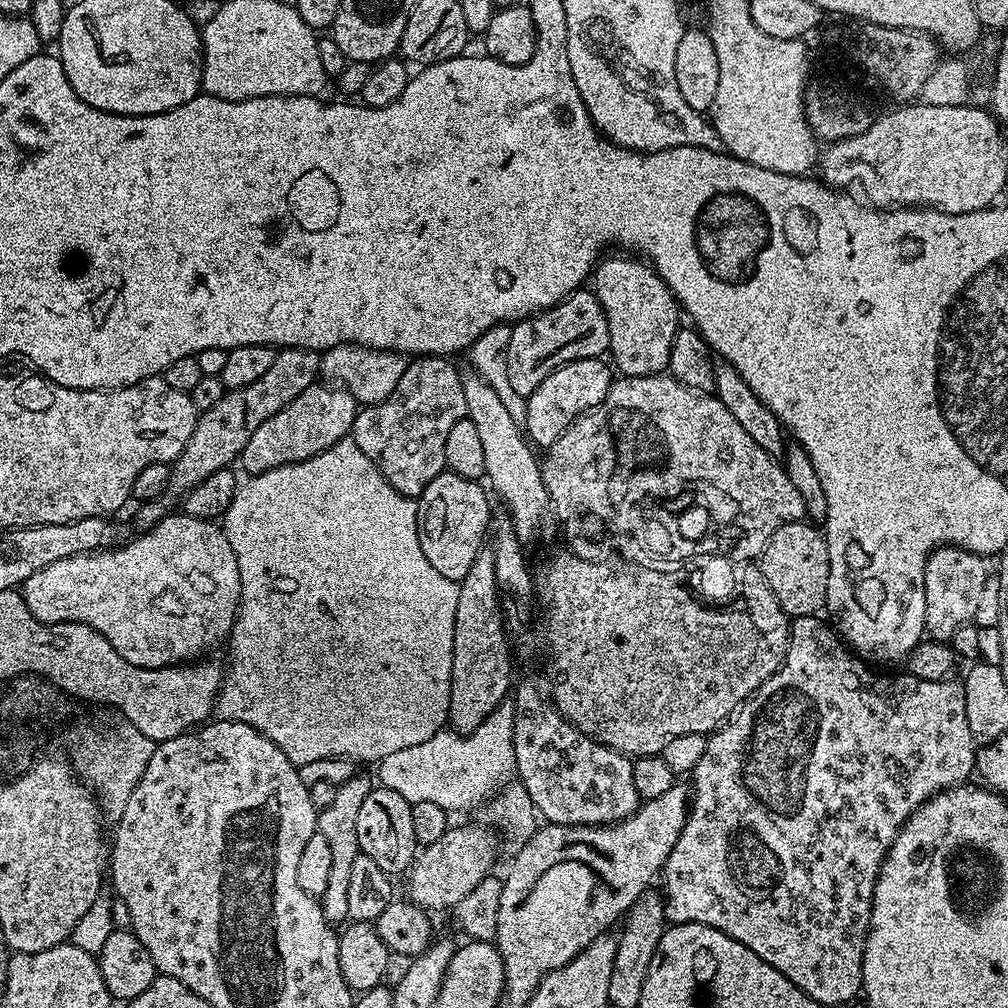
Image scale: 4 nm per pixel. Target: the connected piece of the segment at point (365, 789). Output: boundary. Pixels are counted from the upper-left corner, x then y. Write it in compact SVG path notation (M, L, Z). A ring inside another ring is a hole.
M355 774L348 780L336 784L336 793L330 801L330 806L319 809L316 826L326 838L326 843L330 845L331 865L330 879L326 886L326 894L318 897L320 905L324 910L324 916L329 924L340 926L348 920L350 910L350 870L354 866L354 858L362 855L358 846L358 813L362 811L362 802L366 794L373 790L373 781L370 782L361 774Z

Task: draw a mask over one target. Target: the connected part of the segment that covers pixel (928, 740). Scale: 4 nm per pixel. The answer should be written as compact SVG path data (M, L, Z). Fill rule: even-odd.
M819 615L798 616L791 621L788 629L788 649L784 655L784 661L780 663L780 669L777 670L757 692L753 692L752 695L736 709L734 715L727 723L717 728L715 732L707 737L708 745L705 748L705 753L701 761L698 762L696 768L690 773L690 779L692 779L690 788L692 793L690 796L690 811L686 818L686 826L682 826L682 834L678 834L678 842L674 842L674 850L670 850L670 854L666 858L662 873L662 881L664 880L664 888L668 891L668 896L666 895L666 899L664 900L664 919L669 925L705 924L711 928L722 930L730 938L742 942L742 946L754 950L754 954L758 954L758 958L762 958L762 962L774 966L774 970L778 970L786 978L790 978L790 982L794 982L794 986L798 986L810 998L814 998L814 1002L818 1002L821 1006L828 1006L828 1004L848 1004L856 995L858 997L861 995L862 985L864 983L864 979L862 978L862 962L864 961L864 947L866 946L868 930L872 923L874 886L876 885L876 879L880 873L882 862L888 857L890 846L896 841L896 836L899 834L901 826L905 824L906 821L916 813L916 809L919 808L921 804L925 804L931 796L944 791L945 788L954 788L958 784L963 784L973 775L978 741L970 734L970 722L966 722L966 690L959 679L927 680L926 678L918 678L911 674L903 674L904 676L879 676L878 673L871 672L871 670L867 668L869 665L865 663L853 649L849 648L831 627L828 629L820 619L821 617Z

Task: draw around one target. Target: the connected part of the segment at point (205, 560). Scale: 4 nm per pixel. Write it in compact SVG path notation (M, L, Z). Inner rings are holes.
M166 514L157 524L139 534L141 536L137 540L130 541L129 544L122 545L123 543L121 543L111 550L80 552L77 556L62 558L62 562L54 562L50 566L46 566L38 574L30 574L30 578L26 578L22 585L22 595L26 606L30 610L30 614L34 614L34 618L38 618L44 624L65 624L73 620L79 624L90 626L98 634L102 634L106 638L106 642L110 642L110 646L114 646L114 650L118 650L118 654L122 654L122 658L126 658L126 662L130 662L134 666L170 668L195 661L207 653L204 652L207 648L214 647L220 639L223 641L232 631L236 621L236 612L240 608L238 558L234 558L234 550L226 538L223 527L210 520L199 520L183 514L177 514L177 516Z

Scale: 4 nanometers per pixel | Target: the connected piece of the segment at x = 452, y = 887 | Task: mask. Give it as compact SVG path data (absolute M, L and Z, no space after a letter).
M464 824L461 828L449 826L446 834L442 834L442 838L438 838L438 842L423 848L413 860L411 868L406 873L406 879L408 879L407 899L420 908L431 910L433 913L440 912L443 908L455 909L456 904L466 894L470 894L470 890L474 890L474 886L478 886L478 882L482 882L482 878L486 878L493 871L492 863L496 860L496 840L498 841L497 833L488 826L485 828L480 824Z

